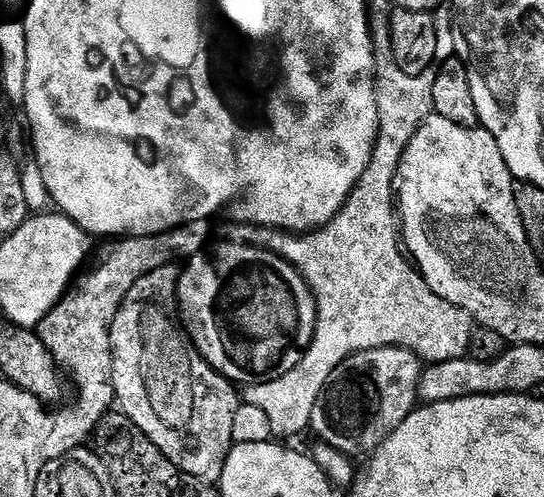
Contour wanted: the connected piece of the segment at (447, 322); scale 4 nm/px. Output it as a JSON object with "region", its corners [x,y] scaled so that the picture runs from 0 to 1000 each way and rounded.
{"region":[[[643,396],[605,449],[553,473],[493,461],[485,453],[430,449],[421,457],[425,461],[414,477],[417,487],[493,501],[540,535],[563,565],[585,620],[574,686],[585,692],[577,718],[592,755],[605,753],[610,730],[632,724],[645,710],[667,710],[678,702],[754,702],[783,730],[846,722],[866,708],[864,636],[851,622],[840,622],[831,610],[803,598],[750,523],[735,491],[735,447],[728,421],[710,421],[710,404],[695,404],[695,412],[688,412],[688,404],[658,404],[658,396]]]}

